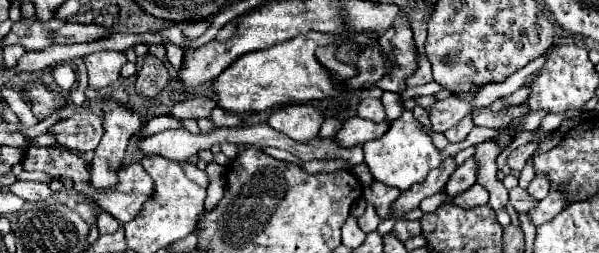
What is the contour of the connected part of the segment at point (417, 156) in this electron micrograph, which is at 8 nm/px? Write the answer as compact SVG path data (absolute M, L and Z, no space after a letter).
M404 111L400 119L390 123L390 129L386 131L386 135L382 135L376 141L368 141L364 143L364 161L372 173L372 177L384 185L396 187L400 191L410 189L414 183L422 183L428 175L430 169L438 167L446 157L455 156L459 151L474 146L479 143L490 141L496 138L498 132L492 128L474 126L466 139L460 143L450 143L444 150L438 151L430 139L430 135L426 135L420 129L420 123L412 117L412 111Z

